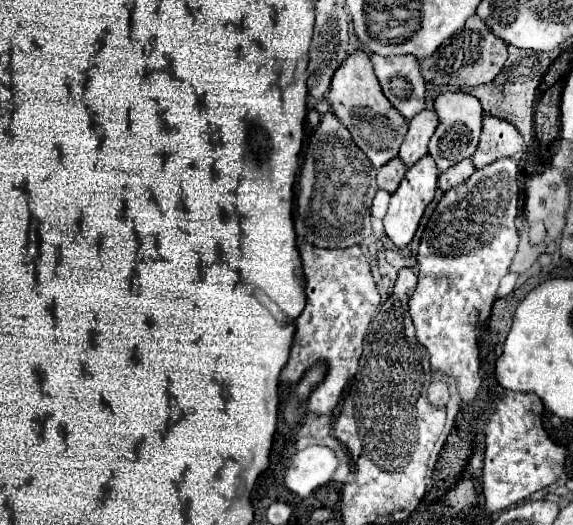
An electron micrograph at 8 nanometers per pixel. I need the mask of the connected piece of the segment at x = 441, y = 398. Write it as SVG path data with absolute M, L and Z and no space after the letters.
M433 380L429 390L427 390L429 402L433 402L433 406L437 408L445 408L447 400L449 400L449 390L447 390L447 382L445 380Z

